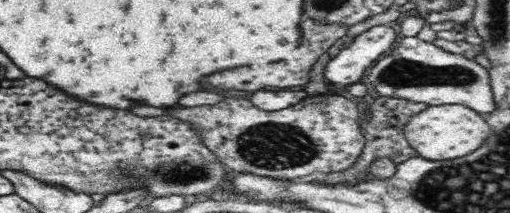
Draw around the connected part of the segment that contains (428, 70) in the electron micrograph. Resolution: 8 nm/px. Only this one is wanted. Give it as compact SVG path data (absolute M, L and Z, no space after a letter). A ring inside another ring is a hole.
M401 37L396 45L368 70L368 80L380 96L401 98L417 103L440 106L462 104L487 115L494 112L493 94L490 92L489 73L484 67L466 56L446 52L434 43L418 37Z

